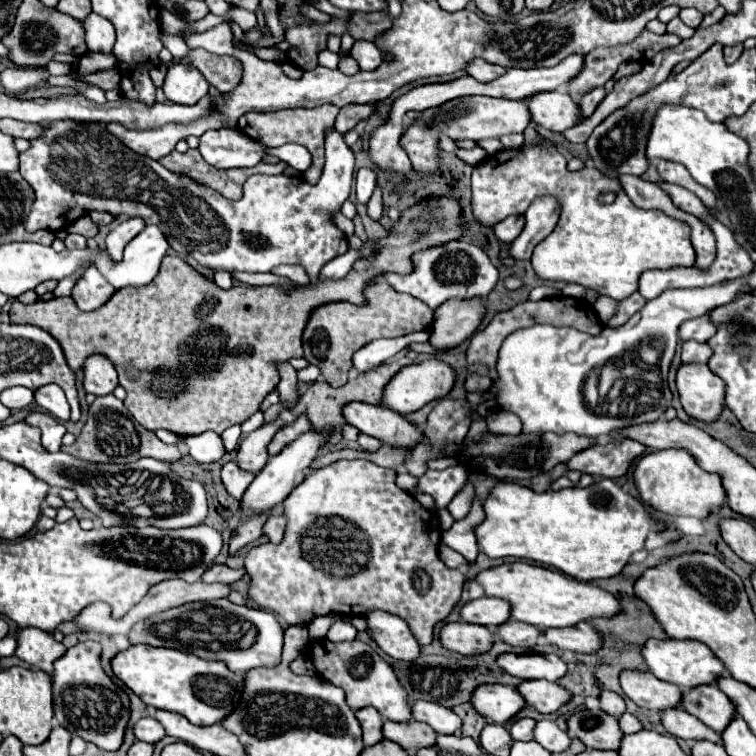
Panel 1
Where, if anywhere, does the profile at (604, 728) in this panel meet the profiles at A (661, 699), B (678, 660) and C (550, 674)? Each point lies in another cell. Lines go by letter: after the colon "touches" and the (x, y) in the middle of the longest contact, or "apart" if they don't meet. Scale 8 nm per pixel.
A: apart
B: apart
C: apart

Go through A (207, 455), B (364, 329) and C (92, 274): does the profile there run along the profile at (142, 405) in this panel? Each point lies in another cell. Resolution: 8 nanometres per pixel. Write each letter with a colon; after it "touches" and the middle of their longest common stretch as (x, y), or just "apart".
A: touches (203, 432)
B: touches (326, 303)
C: touches (90, 310)

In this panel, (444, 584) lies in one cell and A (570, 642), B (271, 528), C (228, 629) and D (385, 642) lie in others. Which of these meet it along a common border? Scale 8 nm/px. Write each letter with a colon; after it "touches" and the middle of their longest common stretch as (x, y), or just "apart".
A: apart
B: touches (283, 530)
C: touches (269, 611)
D: touches (400, 618)

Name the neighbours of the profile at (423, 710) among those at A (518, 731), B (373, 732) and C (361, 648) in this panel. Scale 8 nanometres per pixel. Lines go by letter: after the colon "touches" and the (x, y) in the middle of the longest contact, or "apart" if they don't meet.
A: apart
B: apart
C: touches (410, 711)

